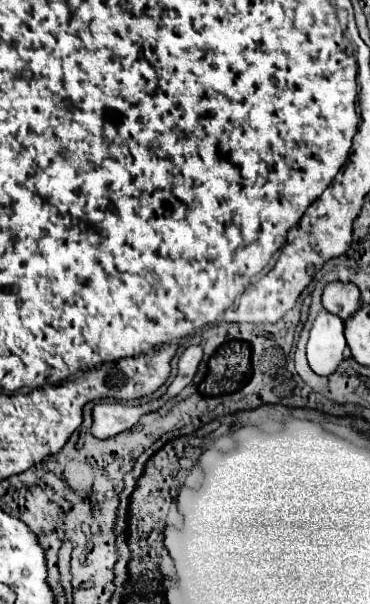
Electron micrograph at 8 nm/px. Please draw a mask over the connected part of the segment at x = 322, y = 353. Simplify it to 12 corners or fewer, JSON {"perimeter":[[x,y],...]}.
{"perimeter":[[316,317],[306,347],[316,375],[332,375],[344,359],[344,323]]}

